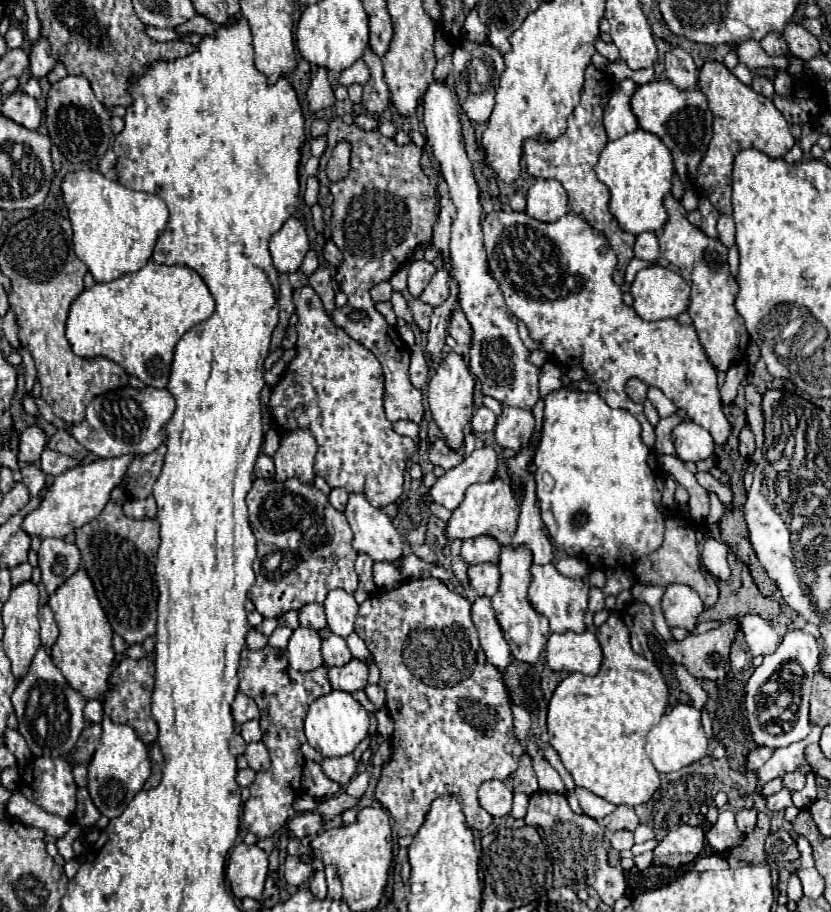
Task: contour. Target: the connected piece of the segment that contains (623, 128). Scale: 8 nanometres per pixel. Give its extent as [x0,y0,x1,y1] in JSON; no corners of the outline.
[603,79,639,141]

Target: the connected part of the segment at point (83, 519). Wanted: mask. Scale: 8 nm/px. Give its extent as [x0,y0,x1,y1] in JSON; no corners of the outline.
[21,455,133,541]

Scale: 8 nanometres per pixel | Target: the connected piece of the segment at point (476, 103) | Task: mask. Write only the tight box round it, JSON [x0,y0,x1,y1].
[453,43,503,123]

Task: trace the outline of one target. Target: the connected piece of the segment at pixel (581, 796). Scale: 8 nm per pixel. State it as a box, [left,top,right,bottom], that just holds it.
[575,789,615,819]

